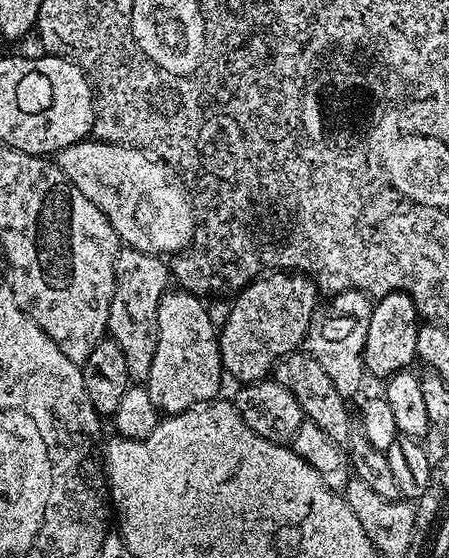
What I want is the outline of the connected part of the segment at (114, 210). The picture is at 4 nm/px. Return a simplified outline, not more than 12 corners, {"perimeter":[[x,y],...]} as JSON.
{"perimeter":[[85,140],[54,156],[127,249],[175,256],[198,225],[173,167]]}

